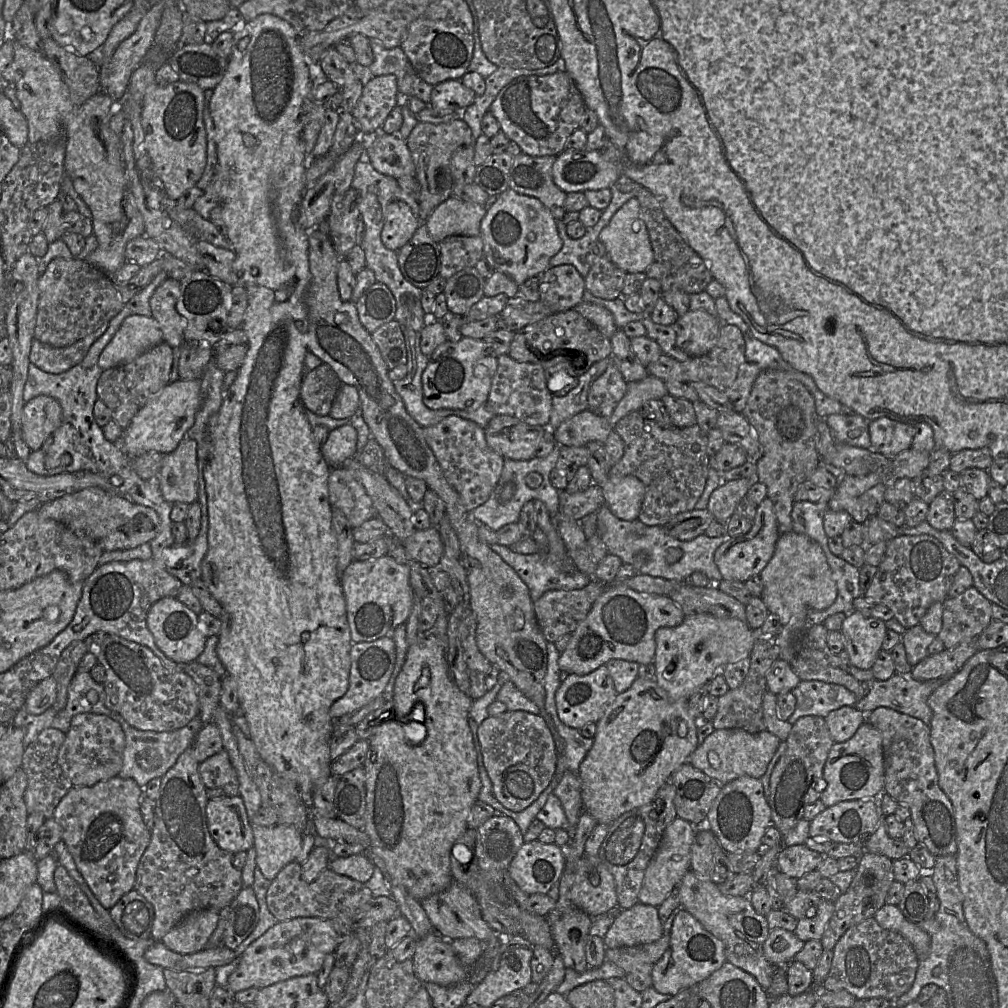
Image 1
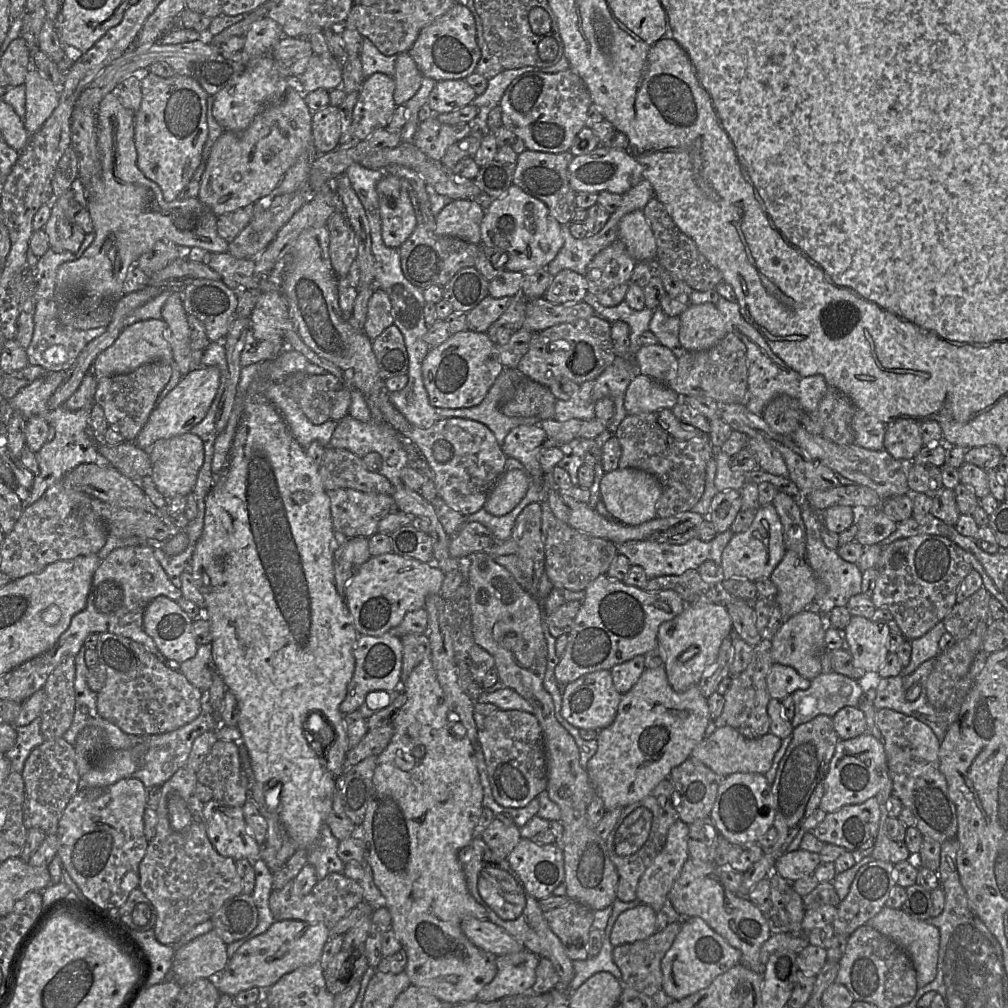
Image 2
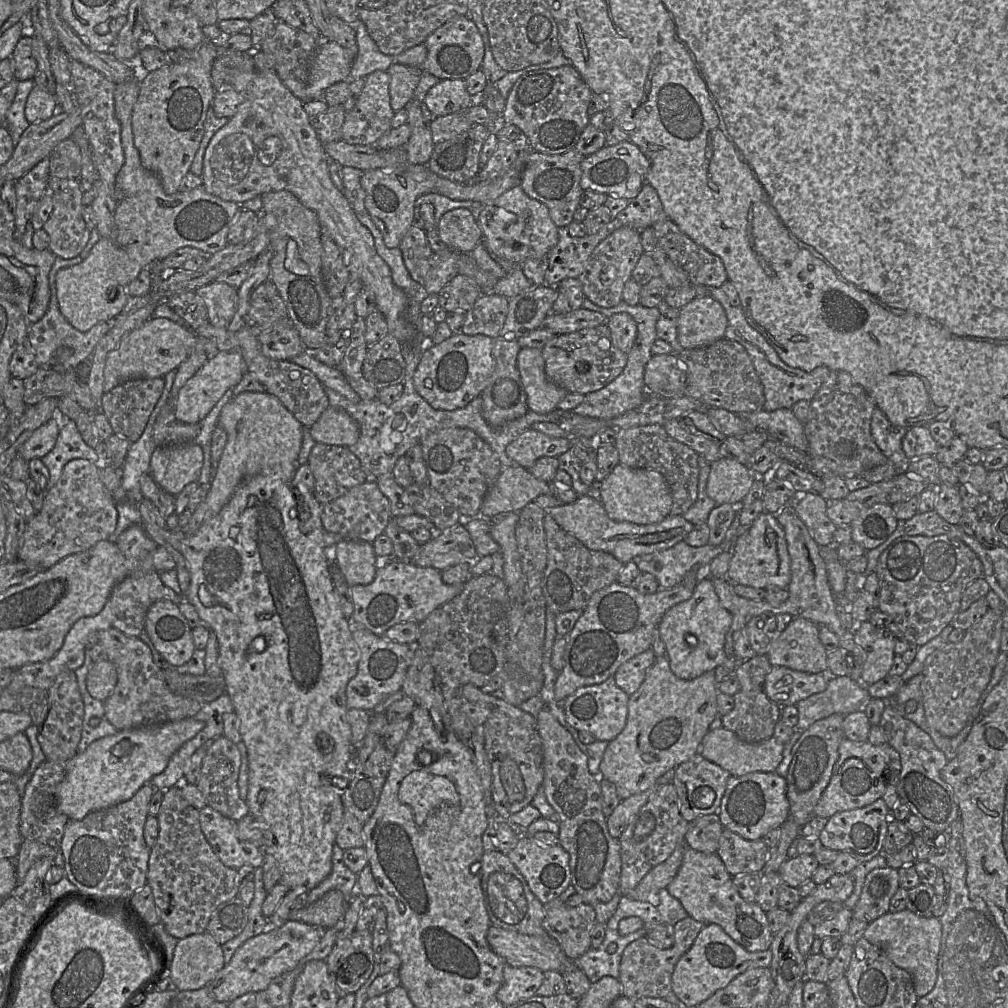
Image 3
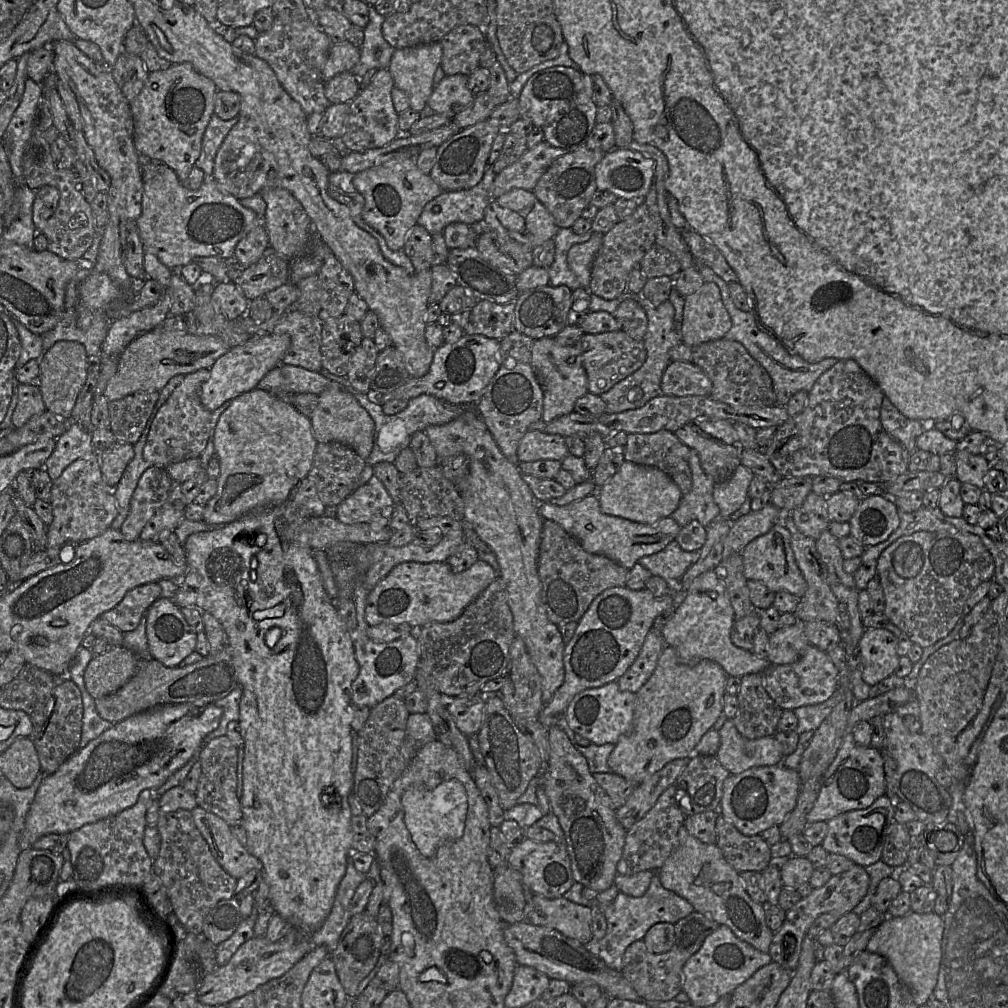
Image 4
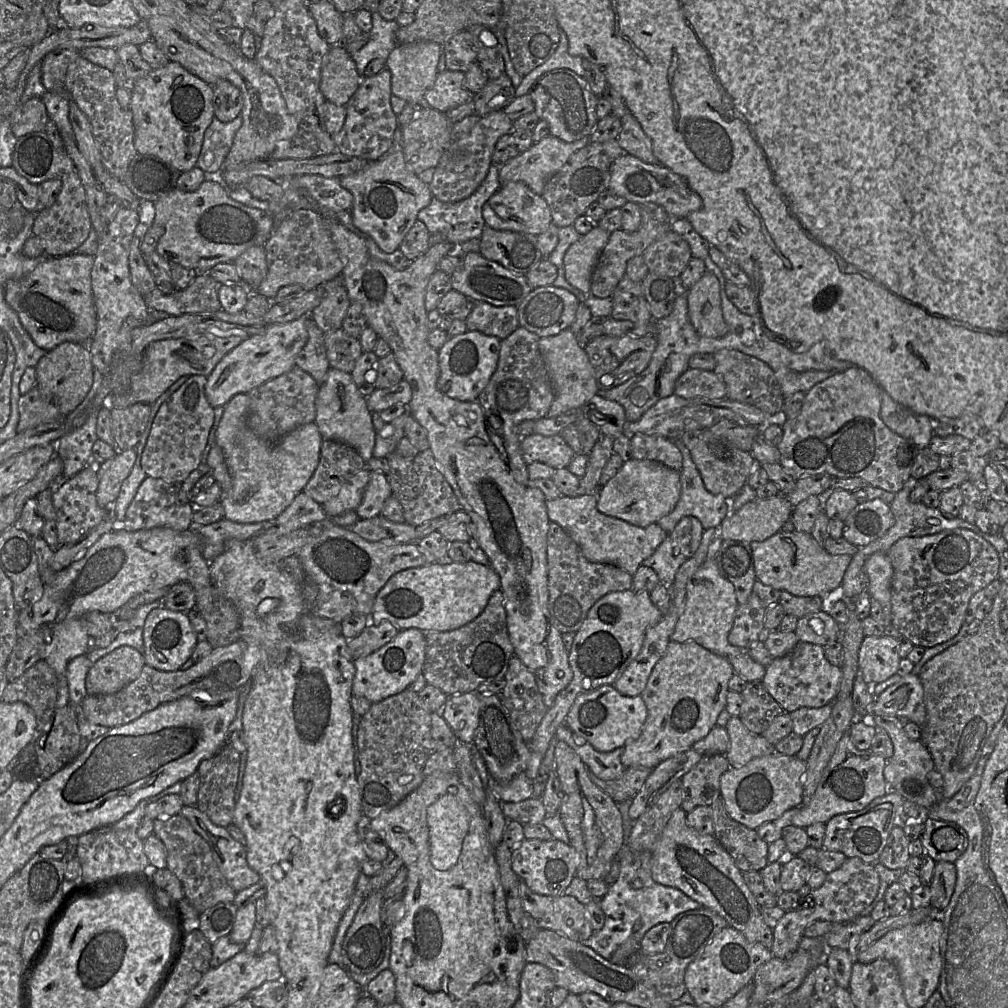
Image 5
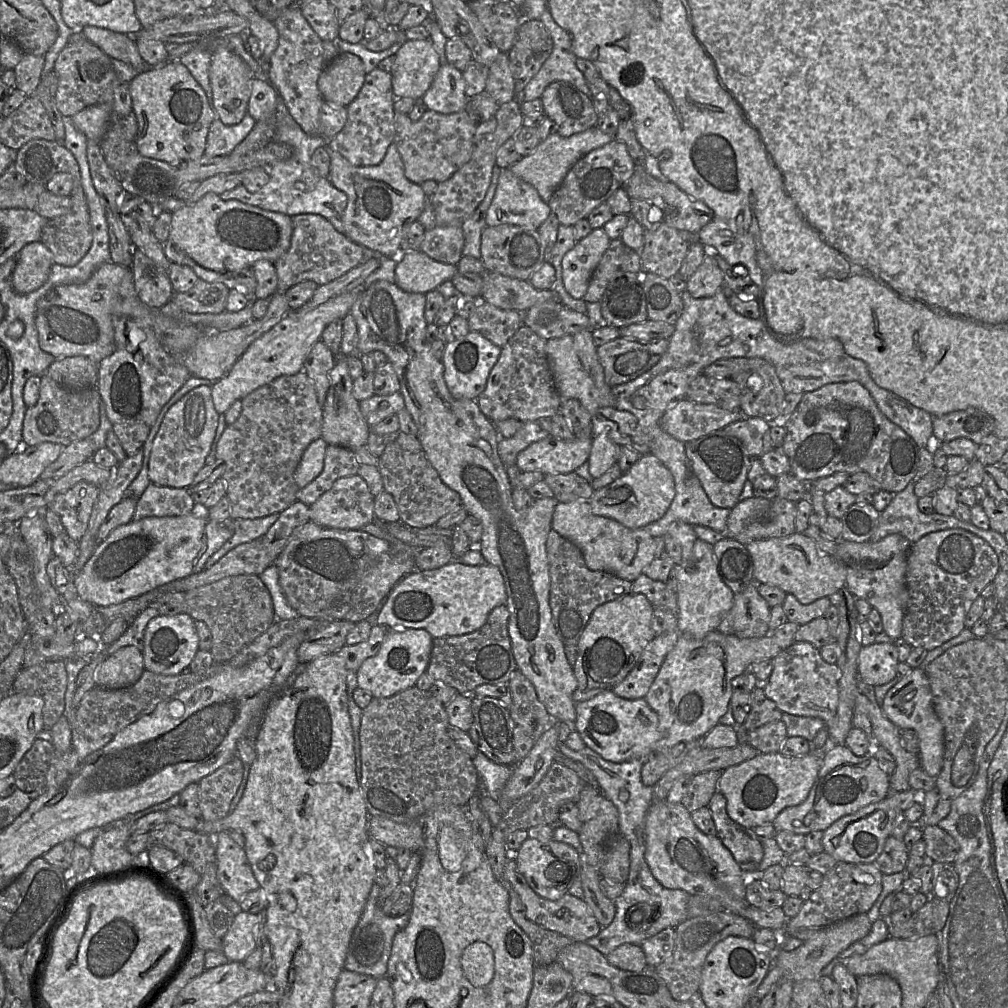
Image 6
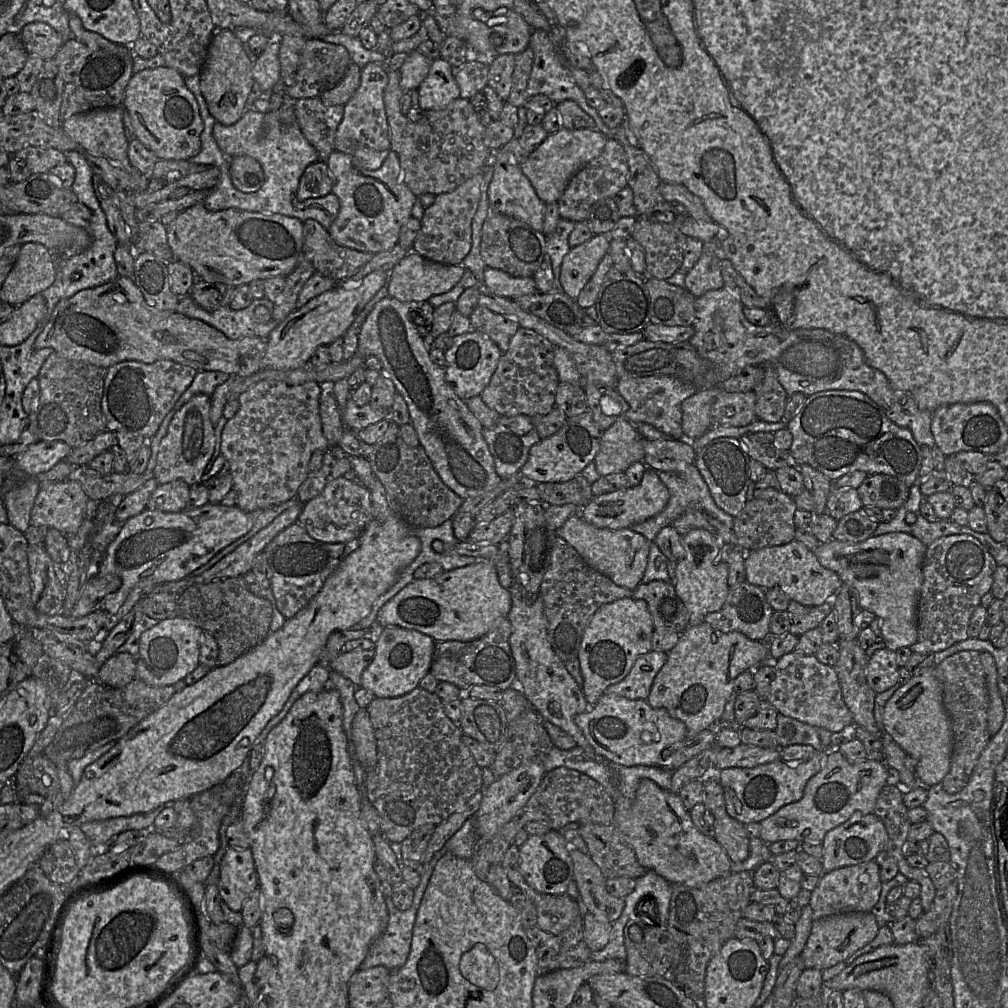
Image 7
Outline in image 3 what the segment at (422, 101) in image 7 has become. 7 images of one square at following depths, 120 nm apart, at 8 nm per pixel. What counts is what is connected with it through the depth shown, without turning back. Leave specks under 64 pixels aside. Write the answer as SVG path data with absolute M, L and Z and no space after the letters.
M443 79L428 91L424 103L440 117L465 111L472 106L472 96L467 91L466 80Z

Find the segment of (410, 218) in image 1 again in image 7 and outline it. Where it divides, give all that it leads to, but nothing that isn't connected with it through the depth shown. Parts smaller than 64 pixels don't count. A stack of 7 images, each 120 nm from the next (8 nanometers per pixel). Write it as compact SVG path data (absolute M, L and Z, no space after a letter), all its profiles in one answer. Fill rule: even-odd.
M562 128L558 132L548 135L540 146L530 153L528 159L520 165L520 168L530 180L543 203L557 202L570 180L602 153L607 141L608 137L597 129L569 130ZM336 150L329 155L326 162L333 180L332 193L340 202L338 215L328 228L332 239L340 246L372 254L393 249L398 244L401 227L412 216L412 208L418 198L403 181L397 153L391 150L382 166L376 170L368 170L355 157Z

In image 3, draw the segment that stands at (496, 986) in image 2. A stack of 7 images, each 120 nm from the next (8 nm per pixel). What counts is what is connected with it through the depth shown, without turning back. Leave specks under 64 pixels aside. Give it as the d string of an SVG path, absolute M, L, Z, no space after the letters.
M505 964L503 982L496 993L504 1006L536 995L544 979L543 972L536 967L515 967Z

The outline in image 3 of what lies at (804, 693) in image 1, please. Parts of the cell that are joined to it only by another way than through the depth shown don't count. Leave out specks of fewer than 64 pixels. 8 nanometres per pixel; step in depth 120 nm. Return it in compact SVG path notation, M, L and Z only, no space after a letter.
M849 676L829 677L826 689L813 694L795 704L798 710L797 730L804 731L814 722L826 718L832 714L847 715L862 710L863 705L870 699L865 685L855 681Z

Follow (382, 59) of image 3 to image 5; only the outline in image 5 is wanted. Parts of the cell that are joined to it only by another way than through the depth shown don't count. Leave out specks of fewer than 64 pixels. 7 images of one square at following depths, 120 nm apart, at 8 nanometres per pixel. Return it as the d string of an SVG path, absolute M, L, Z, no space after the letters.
M378 10L372 12L372 29L368 33L368 43L359 51L351 54L358 73L363 76L367 65L374 59L388 59L398 45L396 32L400 25L396 20L384 19Z

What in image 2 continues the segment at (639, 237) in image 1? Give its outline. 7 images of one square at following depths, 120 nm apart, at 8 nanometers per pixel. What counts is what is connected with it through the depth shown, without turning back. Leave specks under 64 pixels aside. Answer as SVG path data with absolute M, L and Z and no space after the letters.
M642 210L625 214L619 221L619 237L636 262L656 258L656 240Z

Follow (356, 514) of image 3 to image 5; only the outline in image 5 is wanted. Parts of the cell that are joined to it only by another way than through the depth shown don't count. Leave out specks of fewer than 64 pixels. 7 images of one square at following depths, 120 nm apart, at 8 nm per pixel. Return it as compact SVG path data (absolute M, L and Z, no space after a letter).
M370 471L370 479L365 488L362 501L355 510L359 519L370 519L381 515L385 500L392 495L387 476L381 472Z

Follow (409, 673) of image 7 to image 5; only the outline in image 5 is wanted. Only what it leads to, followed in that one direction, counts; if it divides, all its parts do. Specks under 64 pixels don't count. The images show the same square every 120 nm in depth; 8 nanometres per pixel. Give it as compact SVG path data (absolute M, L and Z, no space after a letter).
M415 628L400 630L392 641L377 651L353 661L356 672L352 682L352 695L377 703L405 691L421 674L425 654L426 634L423 631Z

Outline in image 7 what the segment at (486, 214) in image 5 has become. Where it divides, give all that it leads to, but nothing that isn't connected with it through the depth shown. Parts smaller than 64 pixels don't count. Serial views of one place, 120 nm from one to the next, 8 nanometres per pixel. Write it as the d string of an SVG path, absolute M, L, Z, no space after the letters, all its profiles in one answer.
M504 149L493 153L494 175L488 189L490 211L526 222L533 229L543 231L546 204L538 197L530 180L522 172L512 154Z

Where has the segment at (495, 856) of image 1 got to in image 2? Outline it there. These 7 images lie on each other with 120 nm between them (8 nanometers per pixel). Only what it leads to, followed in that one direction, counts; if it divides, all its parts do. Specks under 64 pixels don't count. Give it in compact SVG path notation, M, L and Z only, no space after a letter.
M496 818L484 830L481 837L492 853L500 859L507 859L521 839L520 828L515 823L505 825Z

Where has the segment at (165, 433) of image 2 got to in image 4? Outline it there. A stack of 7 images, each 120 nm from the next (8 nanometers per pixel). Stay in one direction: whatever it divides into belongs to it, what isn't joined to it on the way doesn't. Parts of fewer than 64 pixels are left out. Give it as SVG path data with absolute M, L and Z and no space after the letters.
M262 333L252 336L244 344L229 349L209 369L209 378L202 383L200 400L210 412L231 401L244 392L257 388L259 381L272 369L282 363L289 349L291 338L288 334Z

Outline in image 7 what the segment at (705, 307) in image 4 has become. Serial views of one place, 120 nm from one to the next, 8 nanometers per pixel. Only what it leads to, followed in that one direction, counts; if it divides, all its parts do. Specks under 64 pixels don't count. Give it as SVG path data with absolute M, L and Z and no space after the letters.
M705 247L699 260L685 278L685 288L695 297L724 286L721 254L715 248Z

